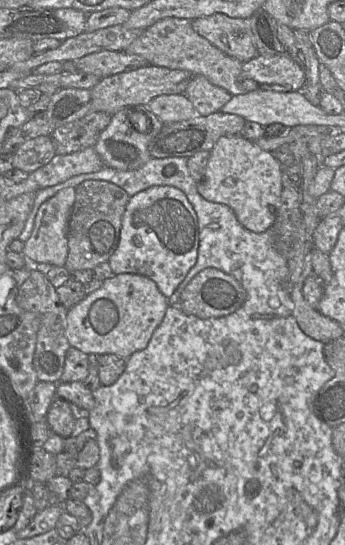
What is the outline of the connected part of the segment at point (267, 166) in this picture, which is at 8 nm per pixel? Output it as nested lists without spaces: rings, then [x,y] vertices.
[[[228,135],[215,143],[197,187],[208,201],[229,206],[243,227],[262,233],[275,222],[282,194],[282,176],[283,167],[272,152],[261,149],[242,135]]]

